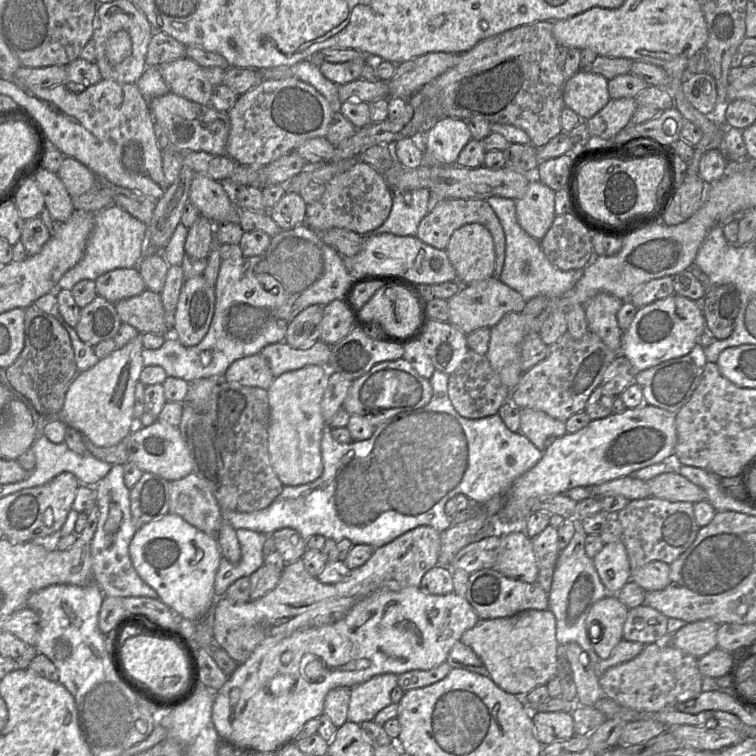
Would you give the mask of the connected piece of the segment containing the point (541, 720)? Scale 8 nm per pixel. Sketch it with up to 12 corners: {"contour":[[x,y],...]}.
{"contour":[[532,712],[542,745],[575,736],[569,712]]}

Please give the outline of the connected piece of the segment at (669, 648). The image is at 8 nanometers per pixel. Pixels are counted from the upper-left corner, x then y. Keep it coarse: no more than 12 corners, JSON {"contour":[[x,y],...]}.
{"contour":[[646,644],[599,678],[604,696],[641,713],[692,703],[698,659]]}

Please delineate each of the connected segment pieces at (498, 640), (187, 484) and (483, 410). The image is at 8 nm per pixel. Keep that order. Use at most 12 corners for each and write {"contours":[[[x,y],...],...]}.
{"contours":[[[550,609],[480,620],[460,642],[524,697],[557,676]],[[195,473],[170,482],[169,513],[216,537],[222,509]],[[469,349],[448,396],[468,419],[498,414],[511,395],[485,355]]]}

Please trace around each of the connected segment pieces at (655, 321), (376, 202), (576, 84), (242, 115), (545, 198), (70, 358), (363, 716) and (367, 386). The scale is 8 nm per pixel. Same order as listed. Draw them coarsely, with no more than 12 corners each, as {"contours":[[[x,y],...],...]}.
{"contours":[[[673,294],[637,310],[621,354],[639,373],[685,356],[706,323]],[[359,161],[306,205],[319,233],[365,235],[386,220],[393,192]],[[580,69],[565,81],[565,107],[581,120],[610,99],[608,79]],[[262,80],[227,111],[226,155],[264,166],[325,137],[337,107]],[[533,175],[515,200],[519,225],[538,241],[556,216],[555,191]],[[25,309],[24,348],[4,370],[41,415],[79,373],[57,318]],[[384,673],[351,688],[347,720],[373,721],[392,703],[398,675]],[[405,359],[352,381],[343,408],[373,427],[420,409],[428,379]]]}

